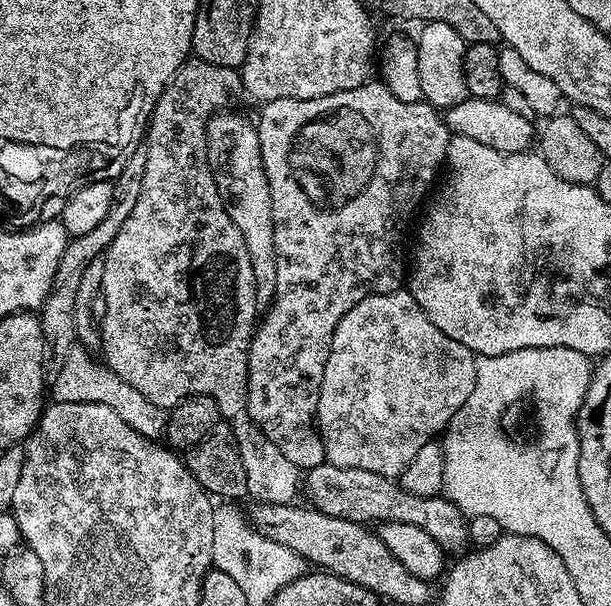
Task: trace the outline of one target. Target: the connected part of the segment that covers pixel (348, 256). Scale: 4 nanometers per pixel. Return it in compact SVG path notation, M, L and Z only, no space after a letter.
M368 80L364 86L358 86L352 90L345 92L333 92L329 96L321 96L320 98L282 98L281 100L273 100L272 102L262 103L263 110L257 117L257 129L259 131L259 143L261 144L261 156L265 164L265 176L269 180L269 192L273 196L273 220L275 221L275 251L277 252L277 292L273 296L271 305L267 307L262 315L261 321L256 325L255 332L251 336L251 351L247 357L247 408L246 417L250 421L259 426L261 432L265 434L285 454L286 459L291 460L293 464L299 467L300 471L306 472L317 468L317 464L325 461L327 453L323 447L323 441L319 435L319 427L315 417L315 409L317 408L317 400L319 399L319 389L321 388L321 376L325 376L325 360L329 360L329 348L333 344L333 332L337 328L337 324L341 320L341 316L345 316L345 312L349 312L349 308L357 305L360 298L367 298L371 294L391 294L393 291L400 289L405 282L405 270L403 274L403 233L407 230L407 217L420 209L419 201L423 197L428 197L427 189L431 186L431 181L435 177L438 179L441 174L441 167L447 161L447 149L449 148L449 140L451 139L451 129L448 128L444 115L440 113L436 107L433 107L425 101L406 102L405 100L397 100L397 96L393 96L393 92L389 92L389 88L383 86L382 81Z

